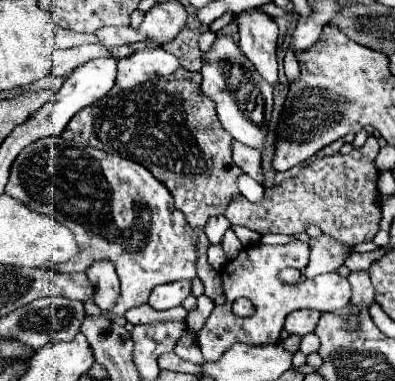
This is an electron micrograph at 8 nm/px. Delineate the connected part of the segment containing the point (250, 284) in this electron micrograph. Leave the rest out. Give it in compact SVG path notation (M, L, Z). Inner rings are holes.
M299 240L285 244L285 246L255 244L255 246L241 250L235 260L231 260L231 262L227 262L227 266L223 266L221 280L223 280L226 302L223 306L215 306L207 324L197 332L197 344L199 344L205 360L218 360L219 356L235 342L243 342L249 346L277 344L285 318L297 308L309 308L309 304L317 304L311 308L315 308L319 312L337 312L349 304L351 286L349 286L347 278L343 278L335 272L315 276L313 280L301 280L297 284L287 284L279 278L279 272L287 266L295 266L295 268L307 266L307 248L309 246ZM241 296L249 298L257 310L251 318L239 318L231 312L233 300L241 298Z

